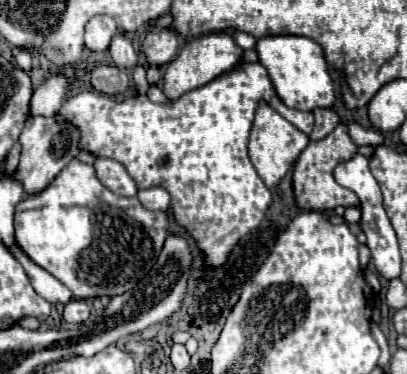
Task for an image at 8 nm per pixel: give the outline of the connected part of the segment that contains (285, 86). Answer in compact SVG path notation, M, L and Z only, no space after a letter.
M270 35L262 37L256 43L258 61L266 67L268 77L286 107L312 111L316 107L332 107L334 87L328 71L328 63L322 55L322 49L316 41L298 35Z

